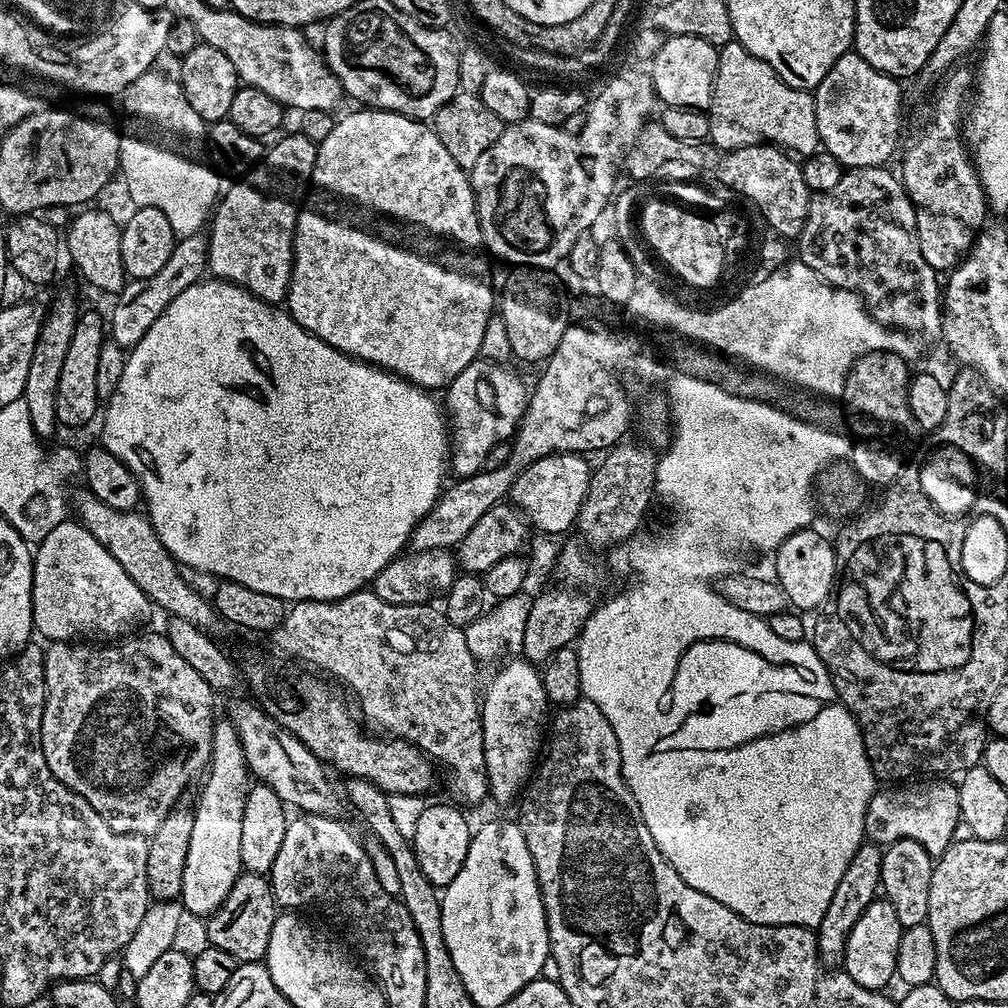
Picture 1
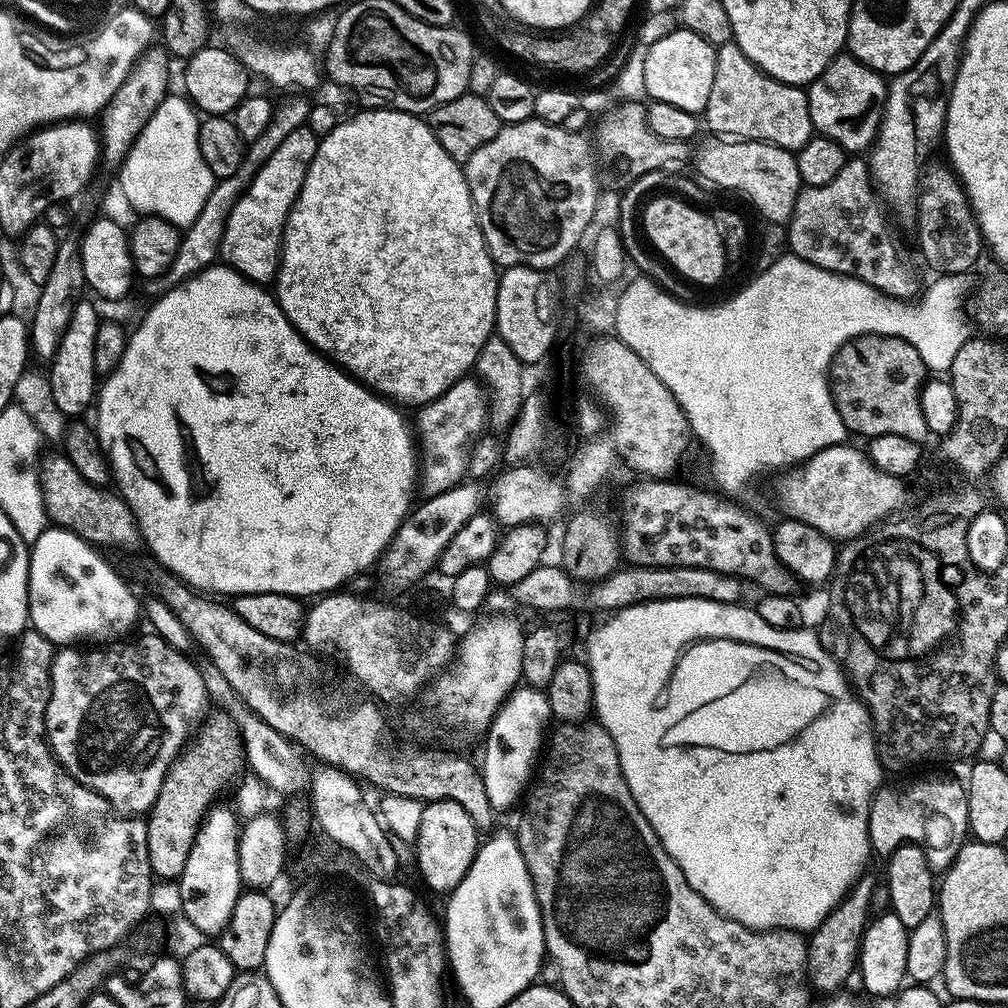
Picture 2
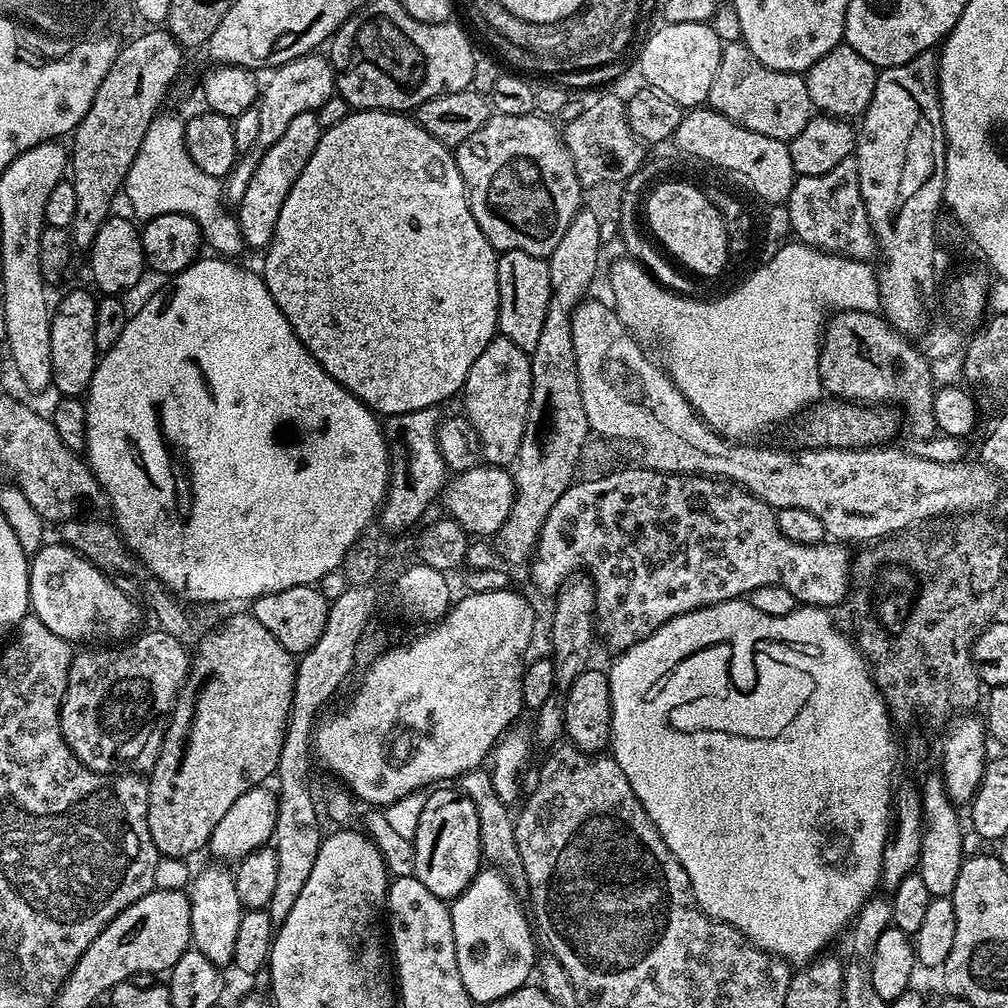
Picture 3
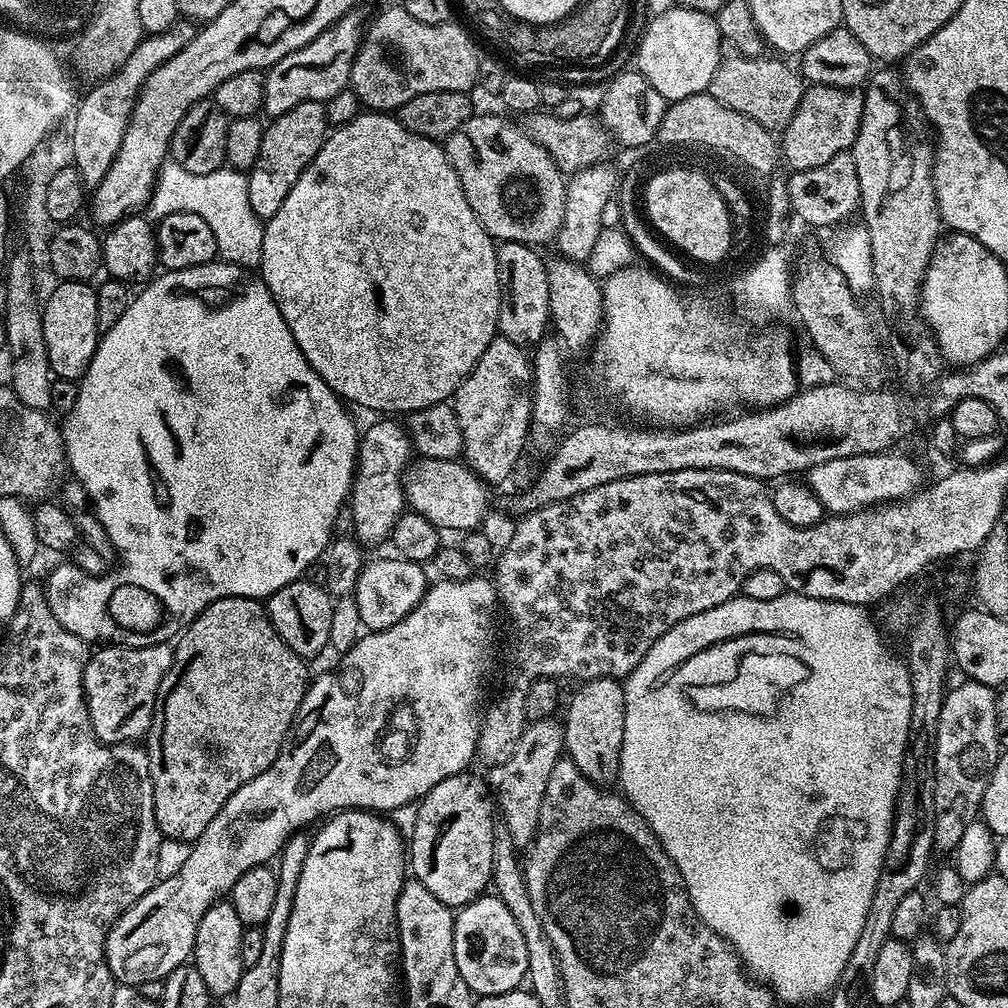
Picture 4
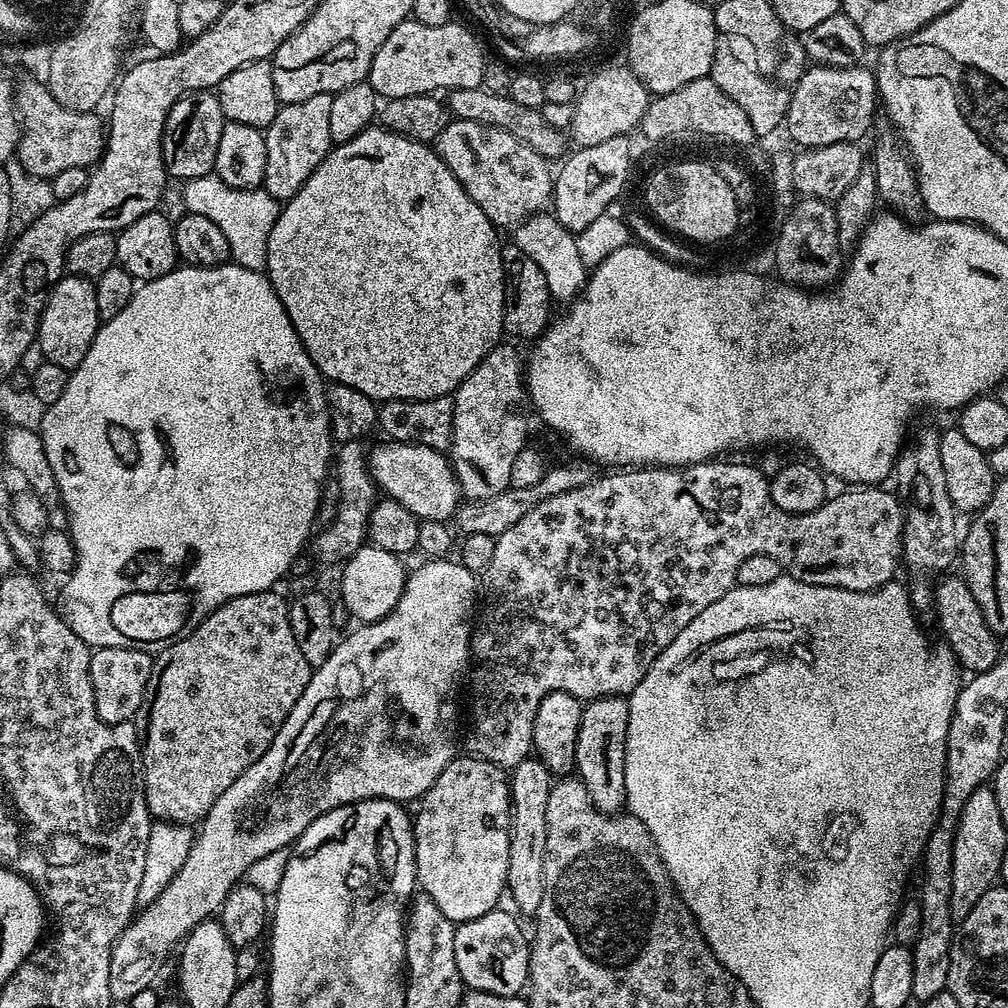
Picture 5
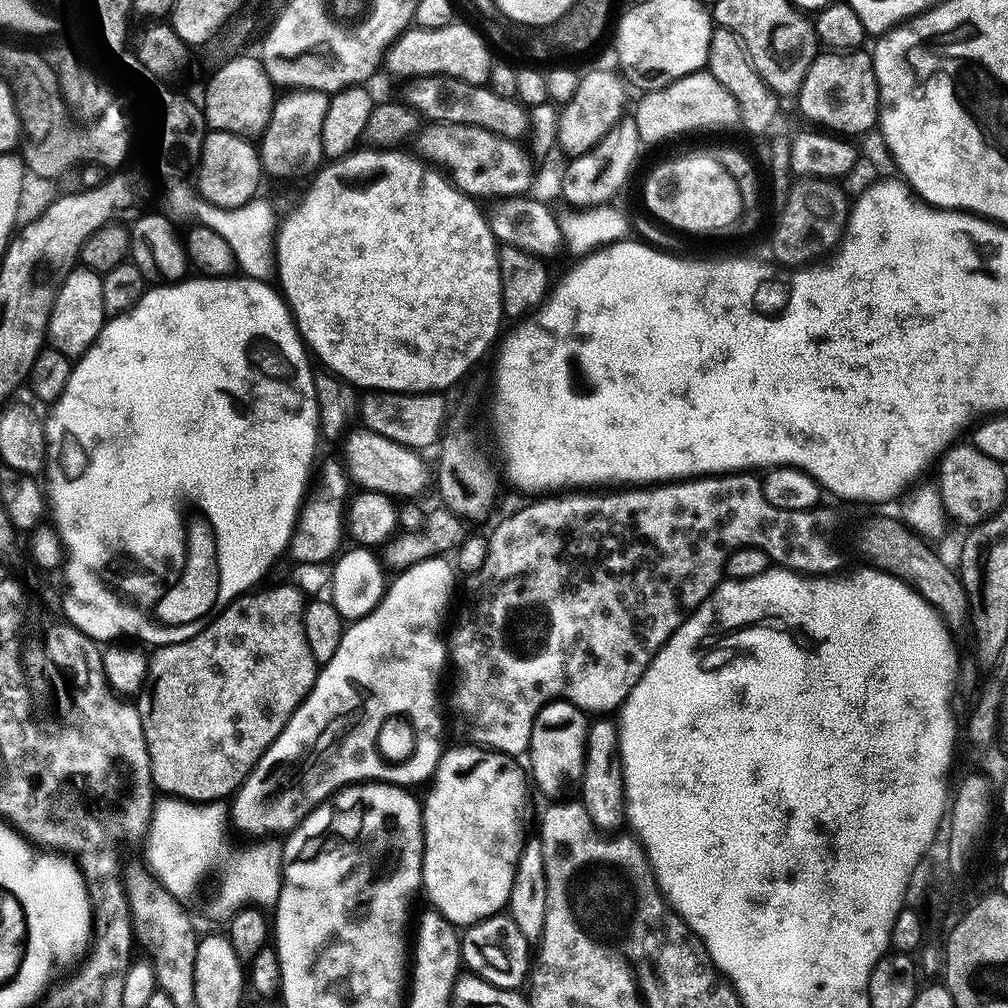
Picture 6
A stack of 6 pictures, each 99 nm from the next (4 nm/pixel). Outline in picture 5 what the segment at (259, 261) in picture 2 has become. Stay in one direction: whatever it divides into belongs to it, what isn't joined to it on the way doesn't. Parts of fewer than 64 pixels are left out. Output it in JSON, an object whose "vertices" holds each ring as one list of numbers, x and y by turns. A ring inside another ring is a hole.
{"vertices":[[333,93,314,94,302,102,285,104,274,114,274,122,263,129,266,142,266,174,262,185,277,202,287,202,314,174,314,170,332,151,330,138,330,102]]}

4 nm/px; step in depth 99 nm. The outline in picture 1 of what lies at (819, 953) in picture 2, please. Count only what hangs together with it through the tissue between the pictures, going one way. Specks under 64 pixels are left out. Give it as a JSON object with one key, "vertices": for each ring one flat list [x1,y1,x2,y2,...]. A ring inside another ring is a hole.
{"vertices":[[871,842,860,844,858,850,854,850,854,858,850,866,846,866,846,874,842,874,842,882,838,882,838,890,834,890,834,898,830,898,830,906,826,906,826,914,822,914,822,922,819,928,815,929,821,965,836,966,843,961,848,932,854,930,854,922,862,918,862,910,866,910,866,906,870,906,870,902,877,899,881,891,883,857,884,848]]}

